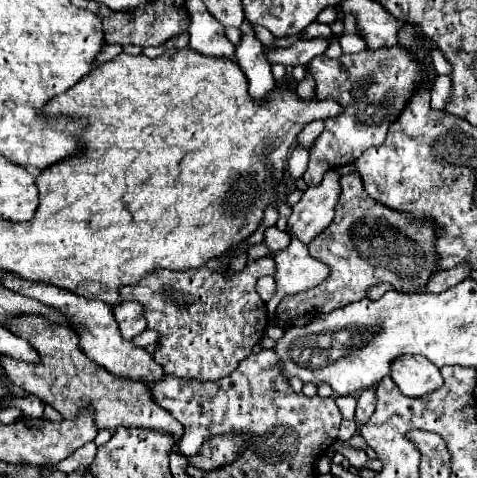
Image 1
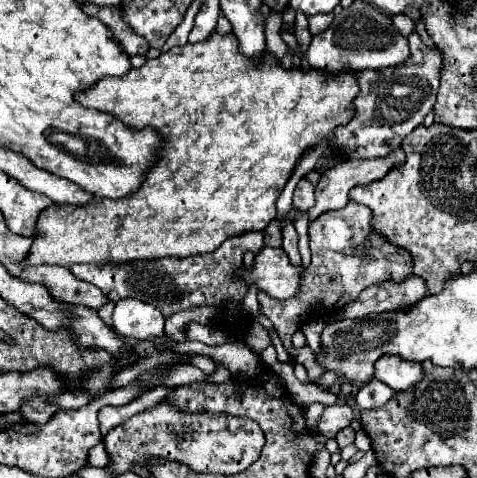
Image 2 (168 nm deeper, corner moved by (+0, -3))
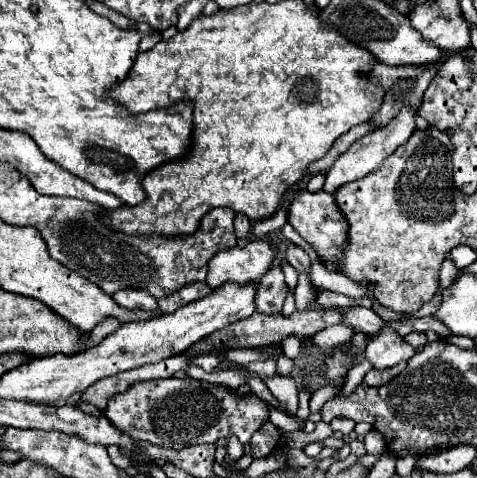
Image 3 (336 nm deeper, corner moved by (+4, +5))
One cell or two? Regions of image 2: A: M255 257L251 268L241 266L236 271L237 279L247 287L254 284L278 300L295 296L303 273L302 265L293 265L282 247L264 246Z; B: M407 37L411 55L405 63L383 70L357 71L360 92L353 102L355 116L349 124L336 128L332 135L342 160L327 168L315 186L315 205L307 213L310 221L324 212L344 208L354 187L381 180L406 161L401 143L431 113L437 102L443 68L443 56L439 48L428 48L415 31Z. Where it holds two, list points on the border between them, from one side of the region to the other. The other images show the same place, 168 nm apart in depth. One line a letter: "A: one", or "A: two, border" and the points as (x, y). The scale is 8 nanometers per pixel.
A: one
B: two, border (400, 147), (396, 147), (382, 157), (342, 160)

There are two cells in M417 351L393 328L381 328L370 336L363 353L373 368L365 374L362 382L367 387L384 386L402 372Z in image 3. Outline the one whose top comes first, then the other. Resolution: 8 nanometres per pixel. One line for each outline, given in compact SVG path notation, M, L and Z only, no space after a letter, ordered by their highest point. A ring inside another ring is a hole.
M384 327L370 336L363 357L372 363L373 368L385 370L401 363L408 363L417 351L393 328Z
M401 363L392 368L385 368L385 370L372 368L372 370L365 374L362 382L364 385L367 385L367 387L378 388L384 386L384 384L390 382L390 380L395 379L396 375L400 374L405 366L407 366L407 363Z

